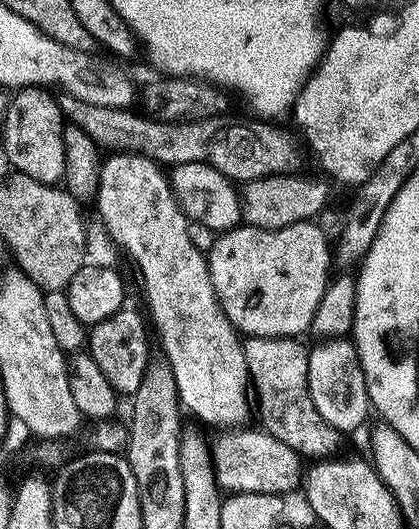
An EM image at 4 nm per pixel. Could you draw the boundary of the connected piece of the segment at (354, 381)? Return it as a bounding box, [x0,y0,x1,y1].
[308,337,370,433]

